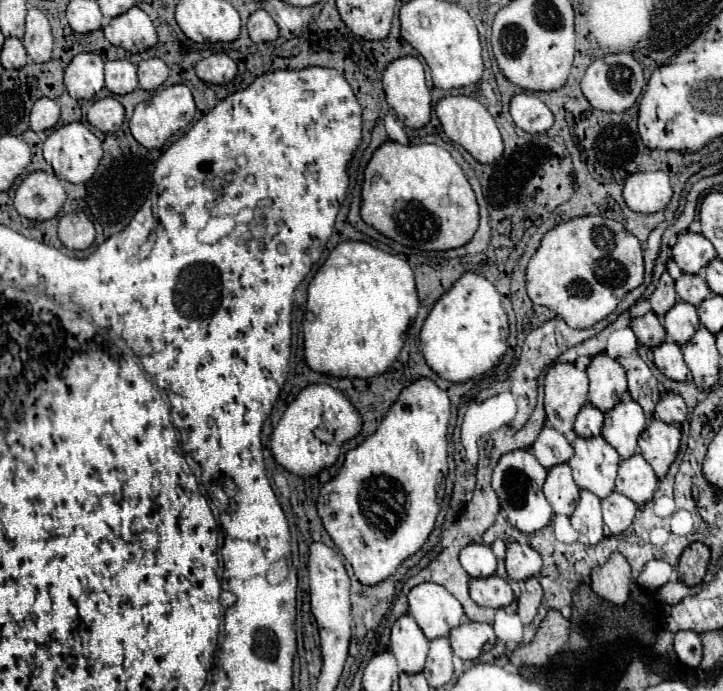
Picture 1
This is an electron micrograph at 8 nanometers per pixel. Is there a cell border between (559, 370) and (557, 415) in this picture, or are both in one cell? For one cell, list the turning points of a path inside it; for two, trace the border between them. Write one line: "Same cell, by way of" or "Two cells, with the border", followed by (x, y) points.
Same cell, by way of (550, 411)

